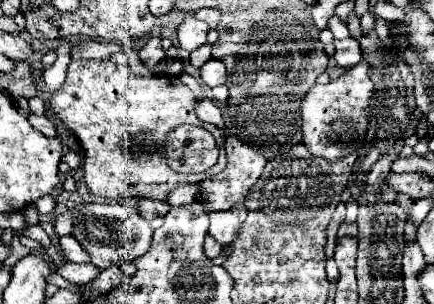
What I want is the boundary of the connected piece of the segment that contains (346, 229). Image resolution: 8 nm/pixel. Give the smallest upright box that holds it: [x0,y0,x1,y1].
[336,220,358,245]

